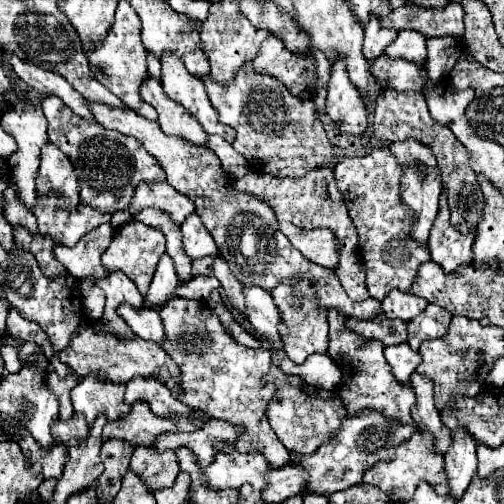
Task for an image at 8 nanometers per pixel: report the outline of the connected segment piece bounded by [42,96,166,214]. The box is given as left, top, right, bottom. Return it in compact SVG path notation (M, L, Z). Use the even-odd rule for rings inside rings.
M56 96L44 98L42 110L48 120L50 142L56 144L64 154L68 154L70 162L76 168L82 204L92 206L94 210L104 214L114 214L120 210L128 210L134 190L140 182L154 184L166 180L160 164L142 148L136 138L76 118L76 114L72 114L72 110L68 110L68 106L64 106L64 102L60 102L60 98Z

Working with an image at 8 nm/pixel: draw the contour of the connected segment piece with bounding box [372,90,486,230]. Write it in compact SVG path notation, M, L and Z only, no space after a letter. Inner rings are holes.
M384 90L376 100L376 112L374 112L374 124L372 124L374 136L382 144L394 144L398 140L416 140L424 146L428 146L438 162L438 172L442 180L442 188L448 192L448 206L450 206L450 222L452 226L460 226L462 222L468 224L470 230L478 228L478 222L484 214L484 196L478 186L476 172L470 168L470 154L464 148L464 144L446 128L440 126L430 114L424 100L424 94L420 92L396 92L396 90Z

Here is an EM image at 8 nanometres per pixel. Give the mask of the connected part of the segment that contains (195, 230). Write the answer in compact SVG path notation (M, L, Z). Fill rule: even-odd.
M190 214L180 228L182 228L182 246L190 260L200 260L206 256L210 256L210 258L220 256L220 252L214 244L214 238L204 228L198 214Z

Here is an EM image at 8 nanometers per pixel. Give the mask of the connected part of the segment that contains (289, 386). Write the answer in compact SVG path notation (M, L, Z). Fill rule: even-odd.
M272 366L270 372L262 378L262 384L274 384L276 392L268 402L266 418L276 432L278 440L296 454L314 454L322 444L328 444L344 422L346 408L340 406L336 392L318 390L308 386L300 376L284 374L280 366Z

